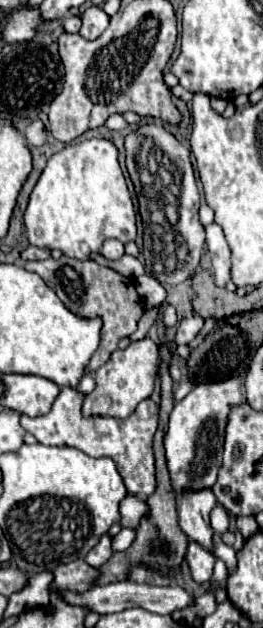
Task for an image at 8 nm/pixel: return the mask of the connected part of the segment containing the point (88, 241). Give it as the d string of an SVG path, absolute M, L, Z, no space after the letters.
M91 138L53 154L29 196L25 230L29 244L57 248L77 260L87 260L89 252L99 252L105 238L135 240L135 210L113 142Z

